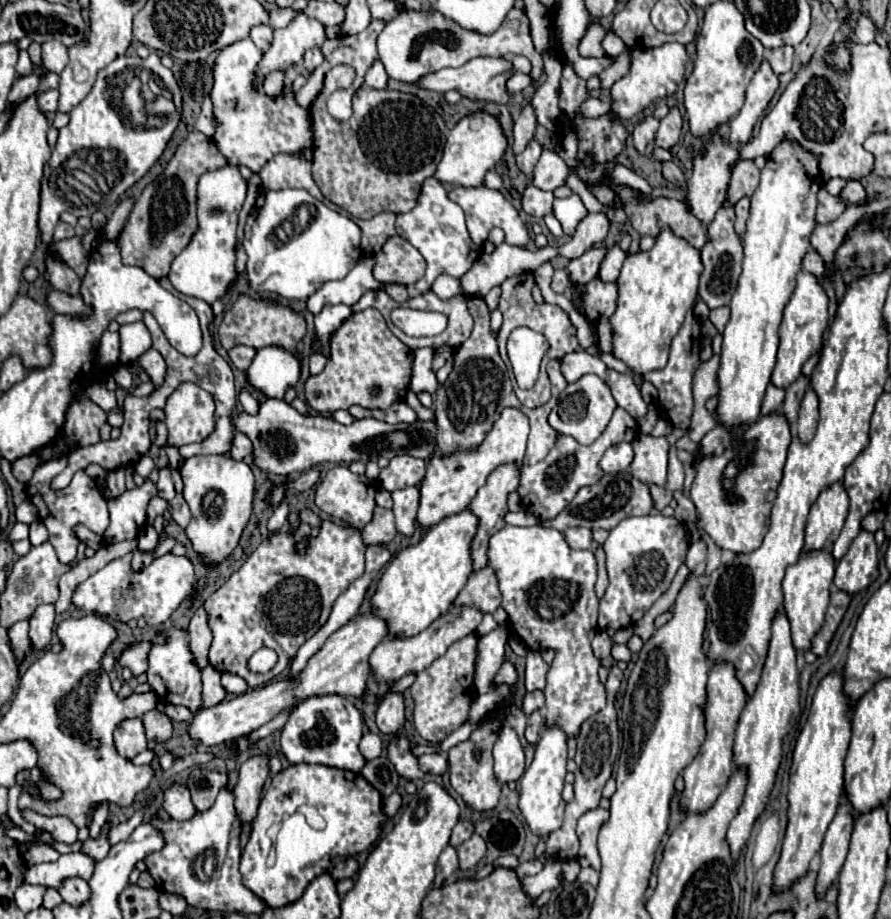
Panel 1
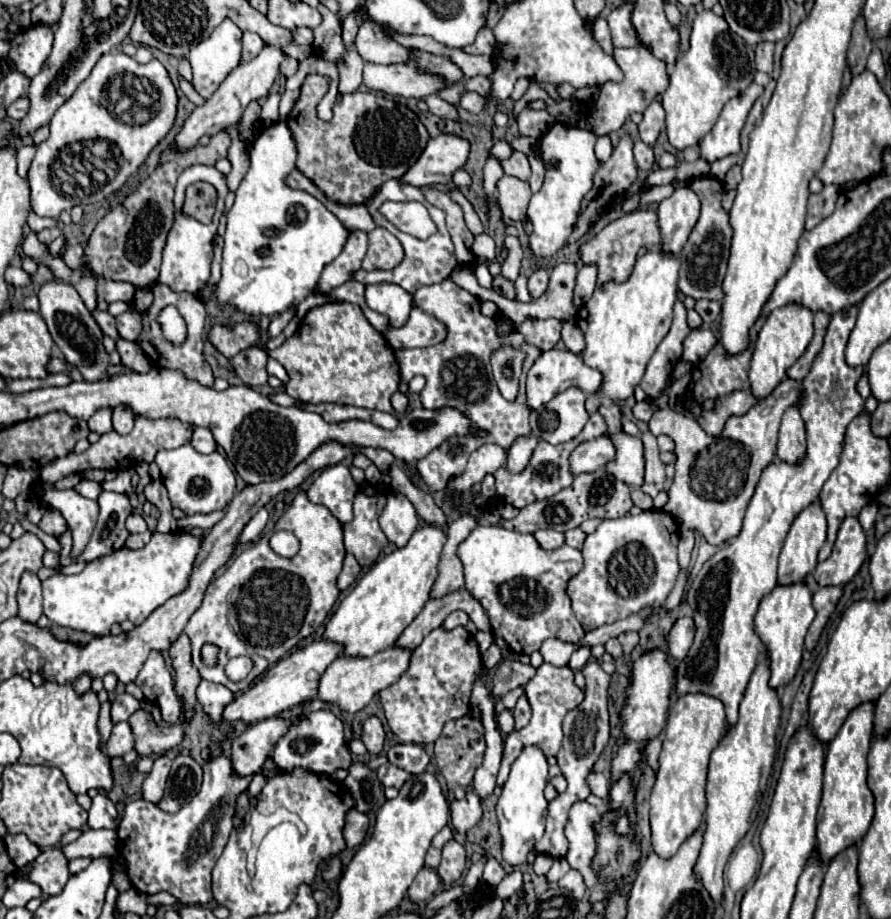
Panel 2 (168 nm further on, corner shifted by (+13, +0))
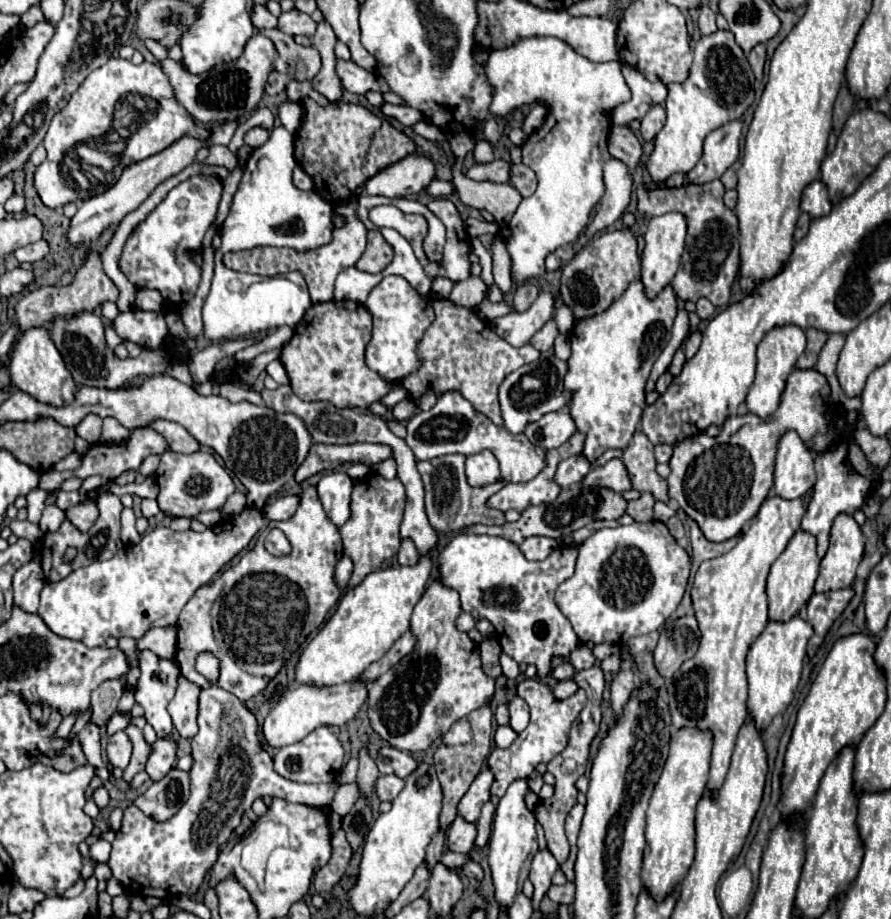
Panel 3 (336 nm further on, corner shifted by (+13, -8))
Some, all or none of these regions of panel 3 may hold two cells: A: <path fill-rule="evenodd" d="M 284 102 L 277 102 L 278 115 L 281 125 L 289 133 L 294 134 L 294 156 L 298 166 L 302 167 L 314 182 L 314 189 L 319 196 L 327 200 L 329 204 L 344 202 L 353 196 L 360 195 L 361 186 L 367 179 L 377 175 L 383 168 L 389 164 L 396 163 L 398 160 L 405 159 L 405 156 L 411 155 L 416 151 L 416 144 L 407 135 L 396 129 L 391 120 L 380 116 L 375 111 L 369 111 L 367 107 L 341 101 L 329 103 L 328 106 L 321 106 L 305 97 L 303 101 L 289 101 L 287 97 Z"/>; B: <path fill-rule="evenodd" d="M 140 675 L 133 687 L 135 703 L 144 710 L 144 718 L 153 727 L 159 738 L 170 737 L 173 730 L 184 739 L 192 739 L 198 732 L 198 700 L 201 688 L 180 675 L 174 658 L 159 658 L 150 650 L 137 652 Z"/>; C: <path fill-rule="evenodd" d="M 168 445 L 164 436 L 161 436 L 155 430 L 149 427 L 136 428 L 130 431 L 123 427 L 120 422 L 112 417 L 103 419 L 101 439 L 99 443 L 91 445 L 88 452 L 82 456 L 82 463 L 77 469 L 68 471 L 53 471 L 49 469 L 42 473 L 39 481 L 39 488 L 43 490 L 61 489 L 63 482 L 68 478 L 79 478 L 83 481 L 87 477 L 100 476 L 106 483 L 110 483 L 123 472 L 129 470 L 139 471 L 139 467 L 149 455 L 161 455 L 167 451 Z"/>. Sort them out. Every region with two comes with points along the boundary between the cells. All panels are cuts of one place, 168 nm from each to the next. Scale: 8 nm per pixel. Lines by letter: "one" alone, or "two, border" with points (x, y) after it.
A: two, border (300, 102), (303, 114), (295, 134)
B: two, border (180, 675), (174, 695), (167, 704), (167, 710), (175, 729)
C: two, border (130, 431), (123, 443), (109, 445), (100, 442)

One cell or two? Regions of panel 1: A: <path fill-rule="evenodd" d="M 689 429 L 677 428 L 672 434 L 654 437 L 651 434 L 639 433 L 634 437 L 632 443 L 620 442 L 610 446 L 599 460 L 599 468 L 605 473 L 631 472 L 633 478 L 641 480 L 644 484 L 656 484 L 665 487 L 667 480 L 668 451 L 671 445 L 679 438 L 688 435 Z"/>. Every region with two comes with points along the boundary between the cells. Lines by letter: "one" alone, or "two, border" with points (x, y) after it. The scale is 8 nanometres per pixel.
A: two, border (631, 443), (633, 457), (628, 467), (629, 470)

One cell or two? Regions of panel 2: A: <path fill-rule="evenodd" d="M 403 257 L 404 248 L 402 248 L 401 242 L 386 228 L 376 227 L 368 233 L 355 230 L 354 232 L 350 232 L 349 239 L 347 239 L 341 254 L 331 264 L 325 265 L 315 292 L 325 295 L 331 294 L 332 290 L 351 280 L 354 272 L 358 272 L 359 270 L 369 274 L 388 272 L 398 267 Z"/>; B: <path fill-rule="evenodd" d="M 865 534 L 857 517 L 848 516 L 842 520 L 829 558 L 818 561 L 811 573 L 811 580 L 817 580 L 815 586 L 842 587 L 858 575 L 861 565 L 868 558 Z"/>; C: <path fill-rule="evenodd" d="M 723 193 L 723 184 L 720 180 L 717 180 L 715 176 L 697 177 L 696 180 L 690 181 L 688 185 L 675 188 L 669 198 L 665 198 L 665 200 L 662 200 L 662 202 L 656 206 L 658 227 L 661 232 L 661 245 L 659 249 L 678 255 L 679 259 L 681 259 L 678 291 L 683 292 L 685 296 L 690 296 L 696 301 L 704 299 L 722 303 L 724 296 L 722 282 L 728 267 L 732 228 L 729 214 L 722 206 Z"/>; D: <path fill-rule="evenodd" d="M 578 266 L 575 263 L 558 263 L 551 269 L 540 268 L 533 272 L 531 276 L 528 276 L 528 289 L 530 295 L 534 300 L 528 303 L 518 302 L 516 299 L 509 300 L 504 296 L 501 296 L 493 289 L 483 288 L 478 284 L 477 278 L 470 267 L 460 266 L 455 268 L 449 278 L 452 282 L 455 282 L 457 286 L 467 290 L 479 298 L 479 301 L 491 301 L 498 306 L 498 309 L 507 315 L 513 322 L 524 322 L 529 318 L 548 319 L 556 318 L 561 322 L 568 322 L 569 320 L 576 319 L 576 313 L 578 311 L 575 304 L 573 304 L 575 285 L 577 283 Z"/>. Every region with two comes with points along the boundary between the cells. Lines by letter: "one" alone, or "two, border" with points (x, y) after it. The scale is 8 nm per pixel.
A: two, border (368, 233), (366, 251), (361, 262), (362, 269)
B: one
C: two, border (688, 185), (700, 201), (700, 210), (698, 220), (692, 227), (678, 255)
D: two, border (549, 269), (546, 290), (534, 299)

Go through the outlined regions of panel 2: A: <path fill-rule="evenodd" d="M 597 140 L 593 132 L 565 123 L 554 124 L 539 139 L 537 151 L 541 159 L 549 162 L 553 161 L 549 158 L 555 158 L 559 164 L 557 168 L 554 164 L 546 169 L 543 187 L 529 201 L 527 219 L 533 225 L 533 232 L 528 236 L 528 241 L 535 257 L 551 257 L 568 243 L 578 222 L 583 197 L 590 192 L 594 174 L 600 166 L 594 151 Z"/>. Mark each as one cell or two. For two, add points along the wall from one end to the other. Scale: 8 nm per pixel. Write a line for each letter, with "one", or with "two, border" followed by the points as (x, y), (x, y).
A: one

